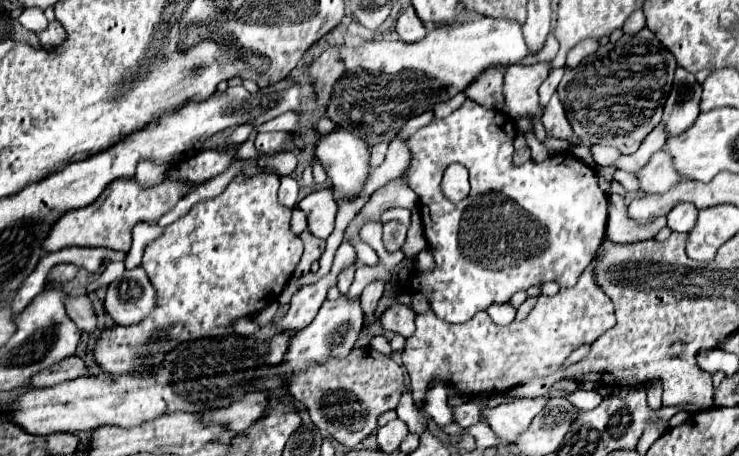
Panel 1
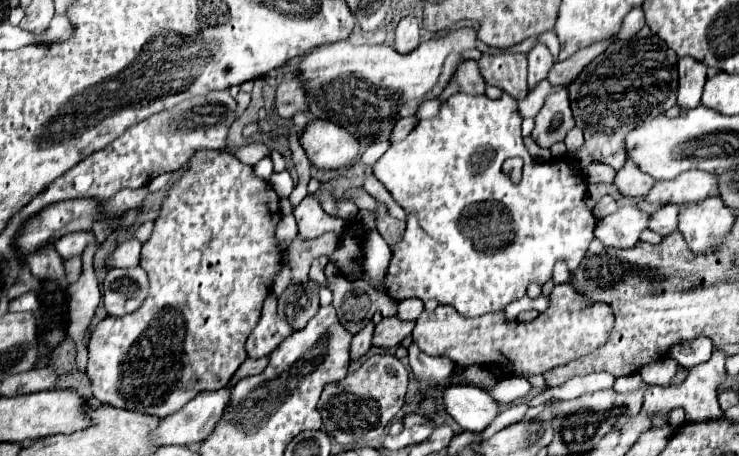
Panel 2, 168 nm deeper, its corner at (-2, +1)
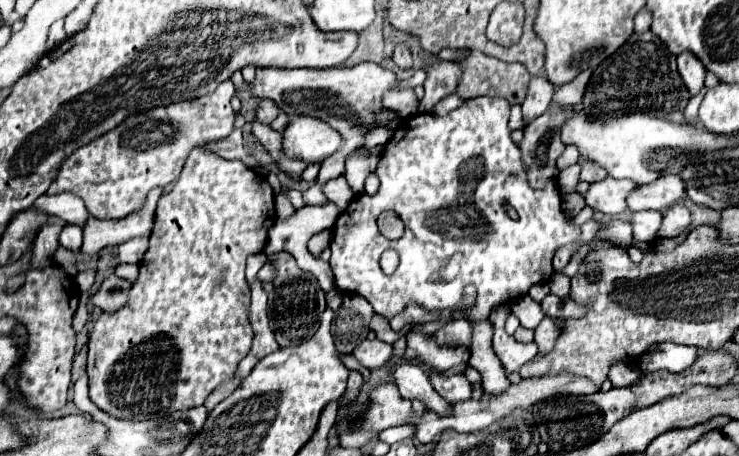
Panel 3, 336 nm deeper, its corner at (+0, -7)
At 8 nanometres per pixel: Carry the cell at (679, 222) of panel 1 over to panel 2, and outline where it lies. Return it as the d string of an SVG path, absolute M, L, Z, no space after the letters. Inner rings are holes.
M667 204L667 206L661 206L651 222L649 222L649 228L661 236L669 236L671 232L677 230L677 214L679 214L679 206L677 204Z

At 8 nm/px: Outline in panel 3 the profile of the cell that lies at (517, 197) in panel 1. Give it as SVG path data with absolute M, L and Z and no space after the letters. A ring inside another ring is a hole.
M483 96L463 102L445 116L415 114L399 122L381 152L377 166L377 176L381 180L379 192L358 195L333 226L329 266L339 290L363 296L377 314L391 320L411 302L427 312L455 310L463 300L463 288L475 284L477 302L471 310L465 310L465 314L471 320L485 320L499 304L525 296L533 284L551 278L555 250L575 242L579 238L579 228L561 212L561 194L555 182L549 182L543 190L533 190L529 186L521 152L513 144L511 130L507 128L509 110L511 104L505 98ZM507 206L517 212L517 218L507 214ZM385 210L397 212L405 224L405 234L399 240L389 242L379 232L377 218ZM387 248L397 250L401 258L399 268L391 276L385 276L379 268L379 256Z

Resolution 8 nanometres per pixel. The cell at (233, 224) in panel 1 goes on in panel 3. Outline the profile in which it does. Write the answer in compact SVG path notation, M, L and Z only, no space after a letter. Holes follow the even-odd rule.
M195 148L185 166L183 172L179 176L179 180L175 182L173 190L163 194L159 204L157 204L157 212L155 212L155 226L151 232L151 240L149 240L149 250L143 256L141 268L139 268L139 278L137 282L131 286L131 298L127 302L127 306L123 310L117 312L103 312L95 326L93 332L89 334L89 358L87 358L87 376L89 376L89 398L107 414L121 418L121 420L147 420L147 418L165 418L167 414L173 414L177 410L187 410L187 408L195 408L201 406L205 402L205 398L223 382L231 380L231 376L235 374L237 364L241 362L241 358L247 356L247 350L251 348L251 340L253 340L253 330L251 324L247 320L247 308L249 308L249 298L251 298L251 290L249 284L245 280L245 260L249 254L261 252L265 242L267 242L267 232L271 228L271 220L273 220L273 190L271 186L265 182L265 178L261 174L257 174L255 170L247 168L243 162L239 160L223 160L211 152L205 152L201 148Z

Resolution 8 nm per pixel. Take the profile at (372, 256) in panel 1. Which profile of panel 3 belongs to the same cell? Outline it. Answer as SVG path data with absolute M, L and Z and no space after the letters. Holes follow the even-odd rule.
M327 202L327 204L323 204L323 206L305 206L305 208L297 210L293 216L289 216L289 218L285 218L285 220L279 220L279 218L277 218L277 220L275 220L275 226L271 226L271 234L269 234L269 238L267 238L267 246L263 248L263 252L265 252L267 256L269 256L269 254L275 254L275 252L281 252L281 250L293 254L293 258L297 260L299 268L315 274L317 280L319 280L319 284L321 284L321 288L323 288L325 292L329 292L329 290L333 290L331 268L329 268L327 262L321 262L321 260L317 260L317 258L313 258L313 256L309 254L309 250L307 250L307 240L309 240L313 234L325 230L327 226L333 226L335 220L337 220L337 216L339 216L339 208L337 208L333 202Z

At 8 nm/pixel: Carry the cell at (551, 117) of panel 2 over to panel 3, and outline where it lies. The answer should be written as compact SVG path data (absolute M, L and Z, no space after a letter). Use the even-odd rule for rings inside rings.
M555 102L535 122L525 126L523 140L519 144L527 178L533 188L543 188L547 180L557 178L555 160L565 150L559 128L571 116L571 108L559 108Z

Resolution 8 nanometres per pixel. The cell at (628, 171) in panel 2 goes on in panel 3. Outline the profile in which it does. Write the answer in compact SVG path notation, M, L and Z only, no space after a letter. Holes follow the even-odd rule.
M607 176L605 180L589 186L589 190L585 192L585 202L589 208L593 208L601 214L617 216L627 210L625 198L635 186L637 184L631 180L615 180L611 176Z

